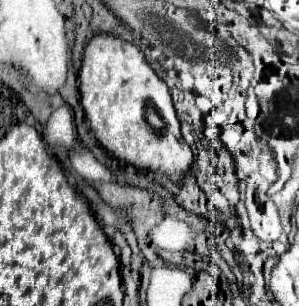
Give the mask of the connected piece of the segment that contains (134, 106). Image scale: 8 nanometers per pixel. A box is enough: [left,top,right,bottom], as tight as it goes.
[79,32,193,182]

